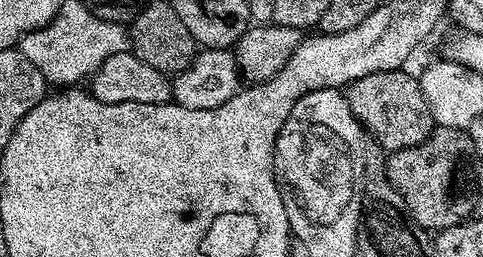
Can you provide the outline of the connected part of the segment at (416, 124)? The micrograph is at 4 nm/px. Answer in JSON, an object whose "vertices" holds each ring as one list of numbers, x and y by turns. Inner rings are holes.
{"vertices":[[401,69,370,73,357,79,346,91,348,104,360,126,388,153,410,149,429,139,434,130,432,110,422,93,420,80,406,72]]}

